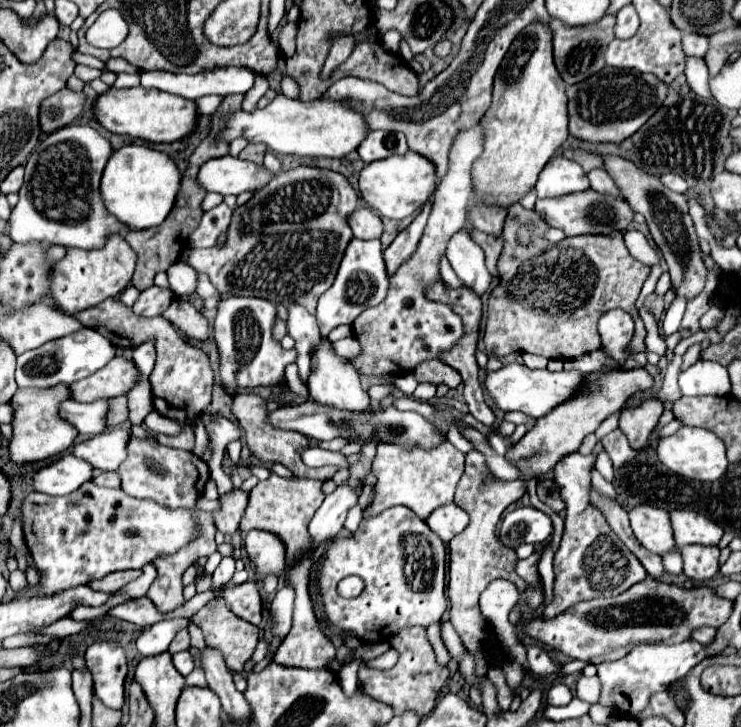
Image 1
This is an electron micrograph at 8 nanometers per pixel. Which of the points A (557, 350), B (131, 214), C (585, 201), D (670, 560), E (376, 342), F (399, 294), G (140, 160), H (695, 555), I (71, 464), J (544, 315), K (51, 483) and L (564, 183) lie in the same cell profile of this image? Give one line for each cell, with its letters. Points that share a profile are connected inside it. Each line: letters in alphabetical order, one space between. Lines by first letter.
A J
B G
C
D
E F
H
I K
L

